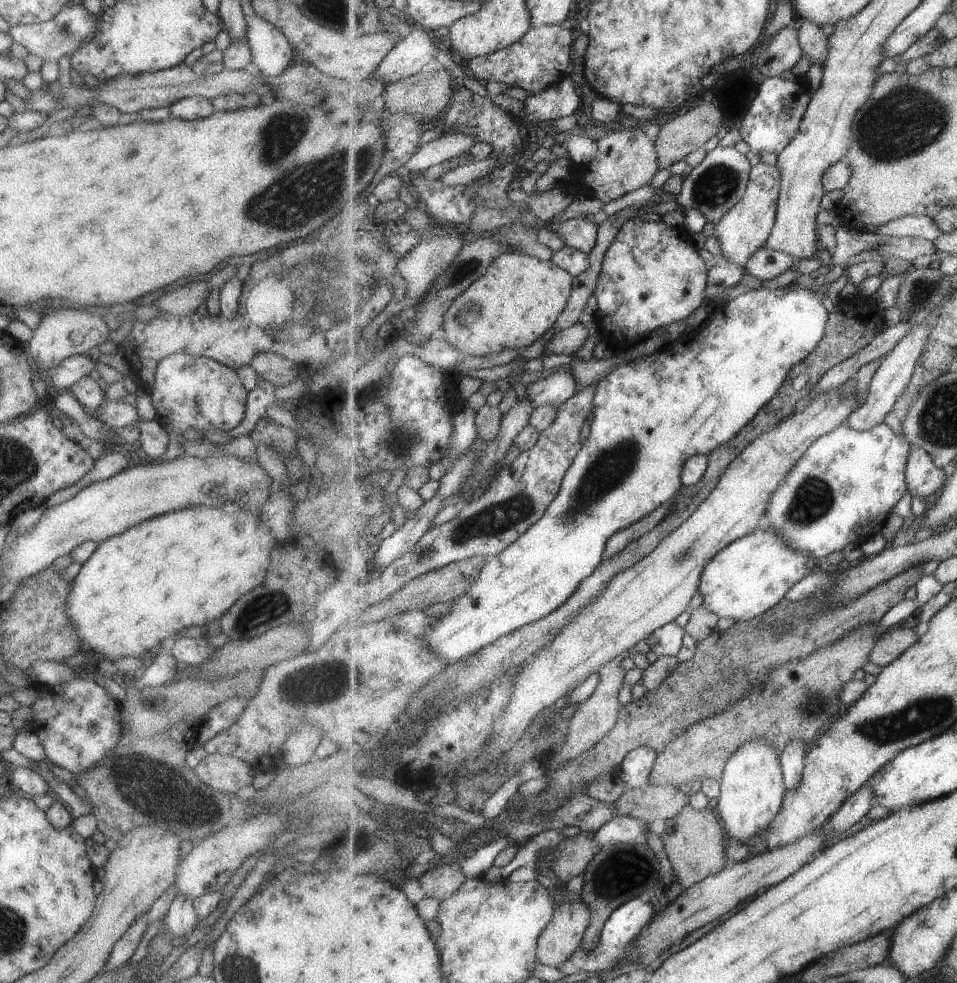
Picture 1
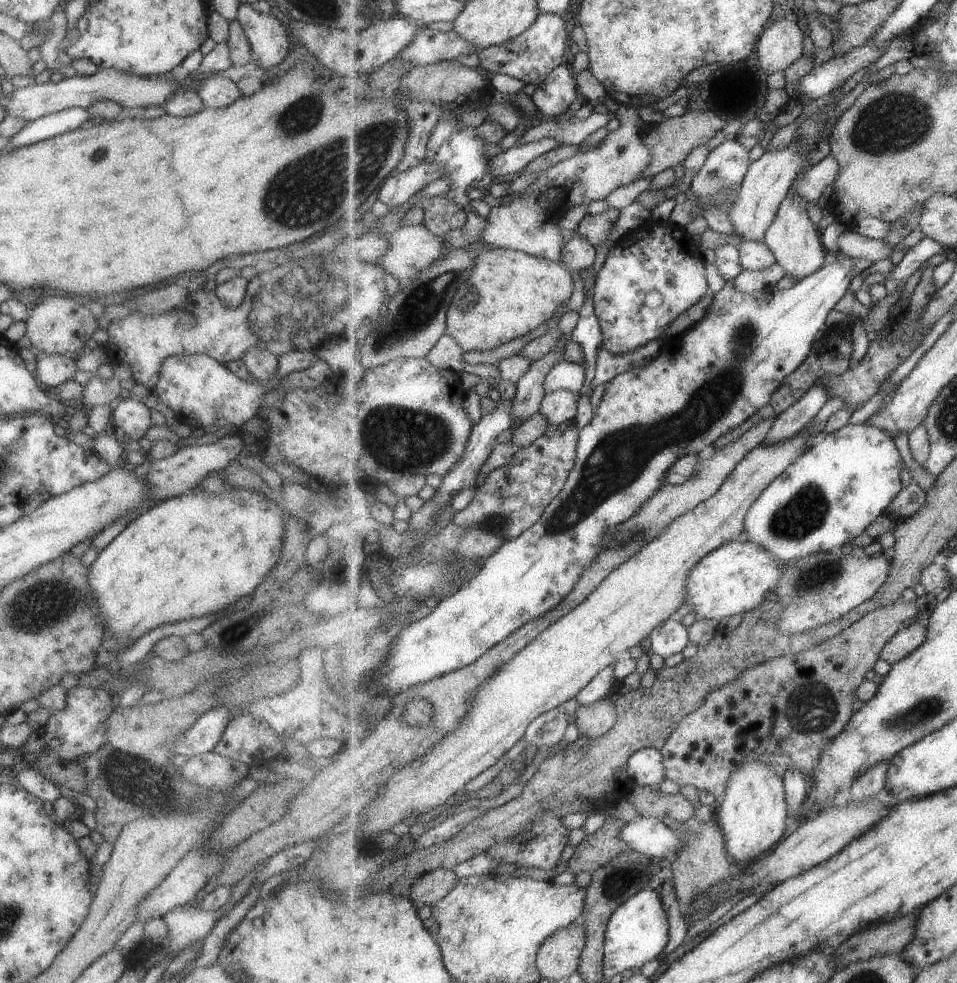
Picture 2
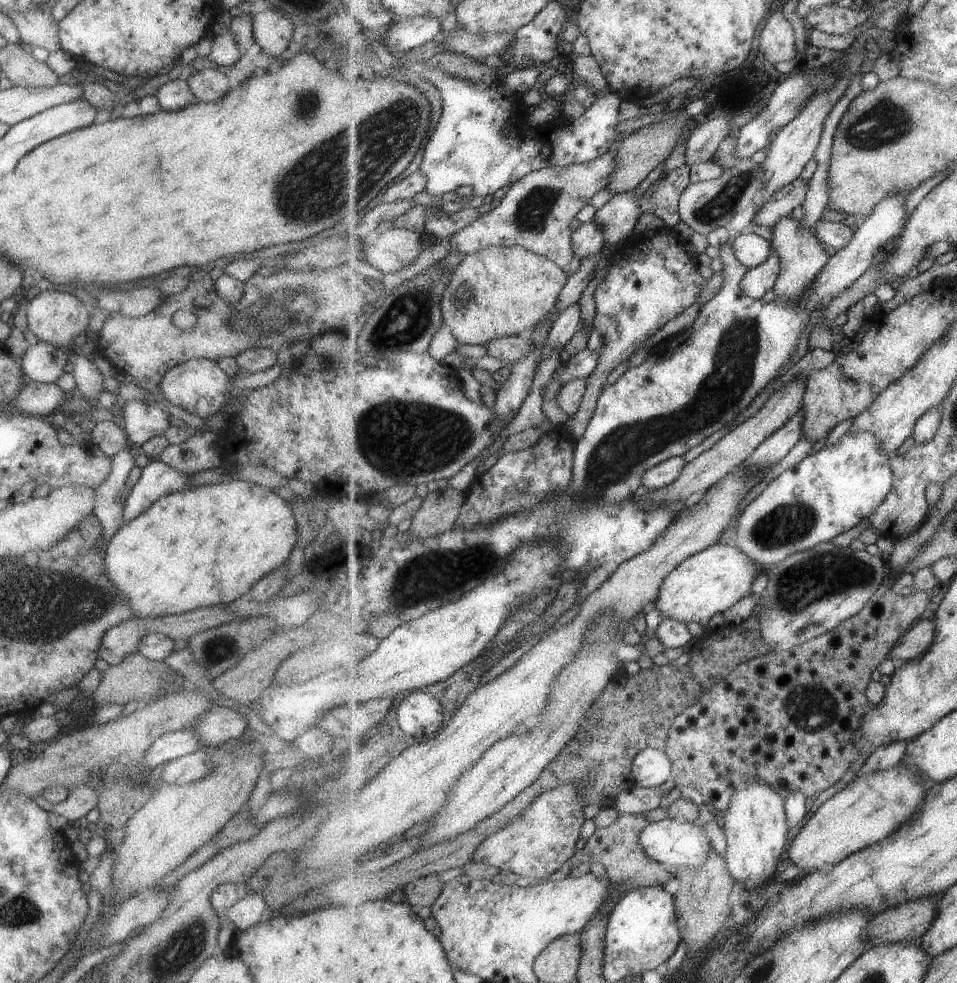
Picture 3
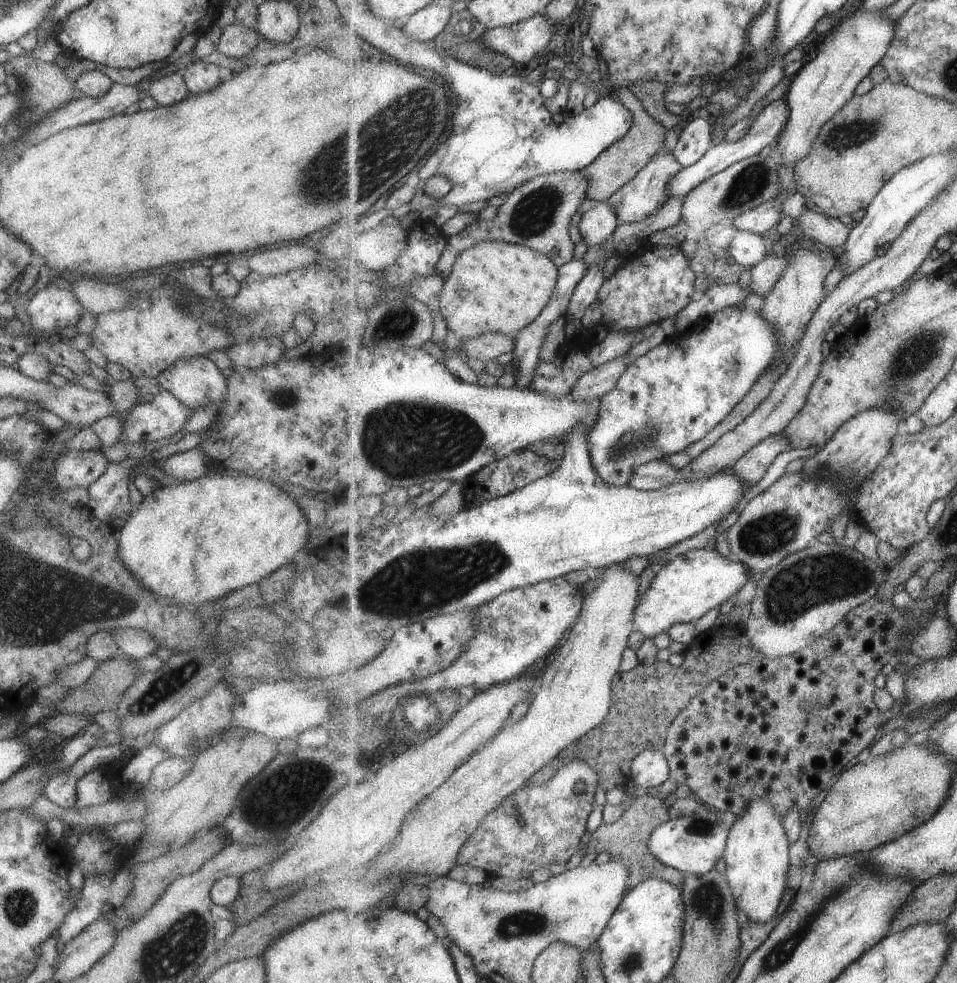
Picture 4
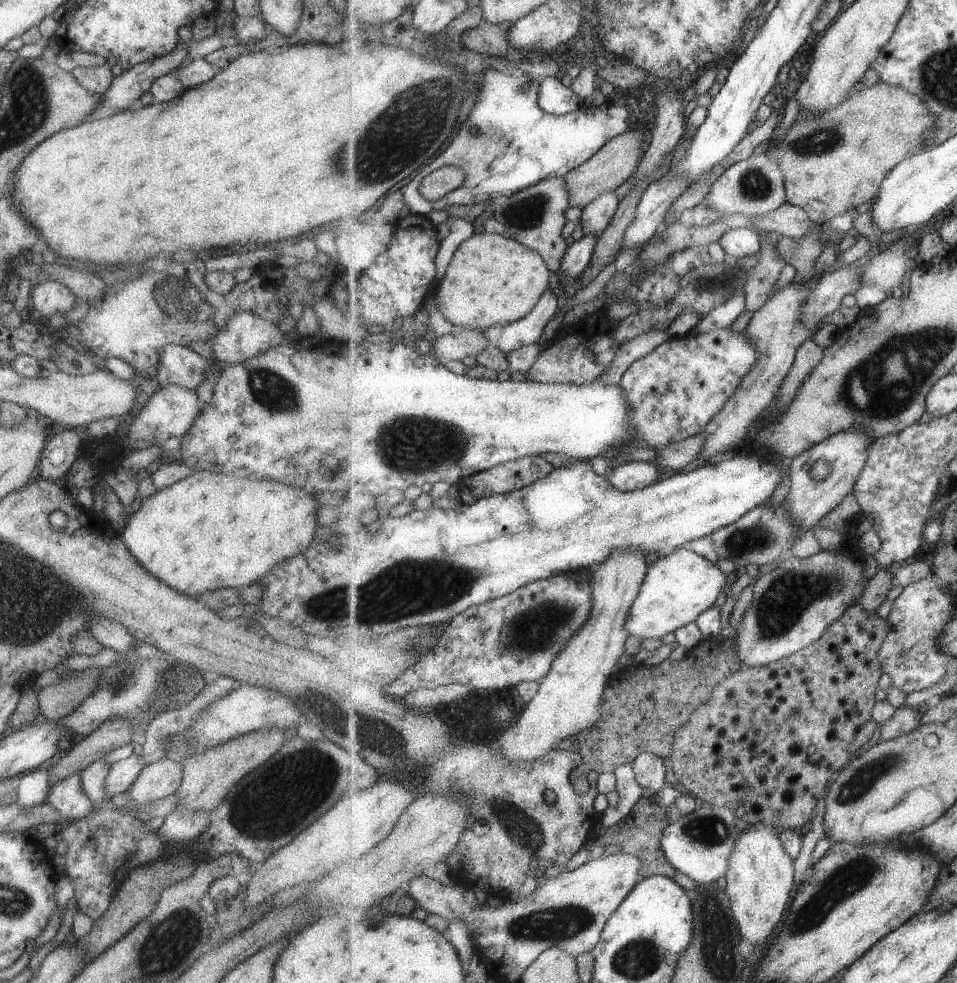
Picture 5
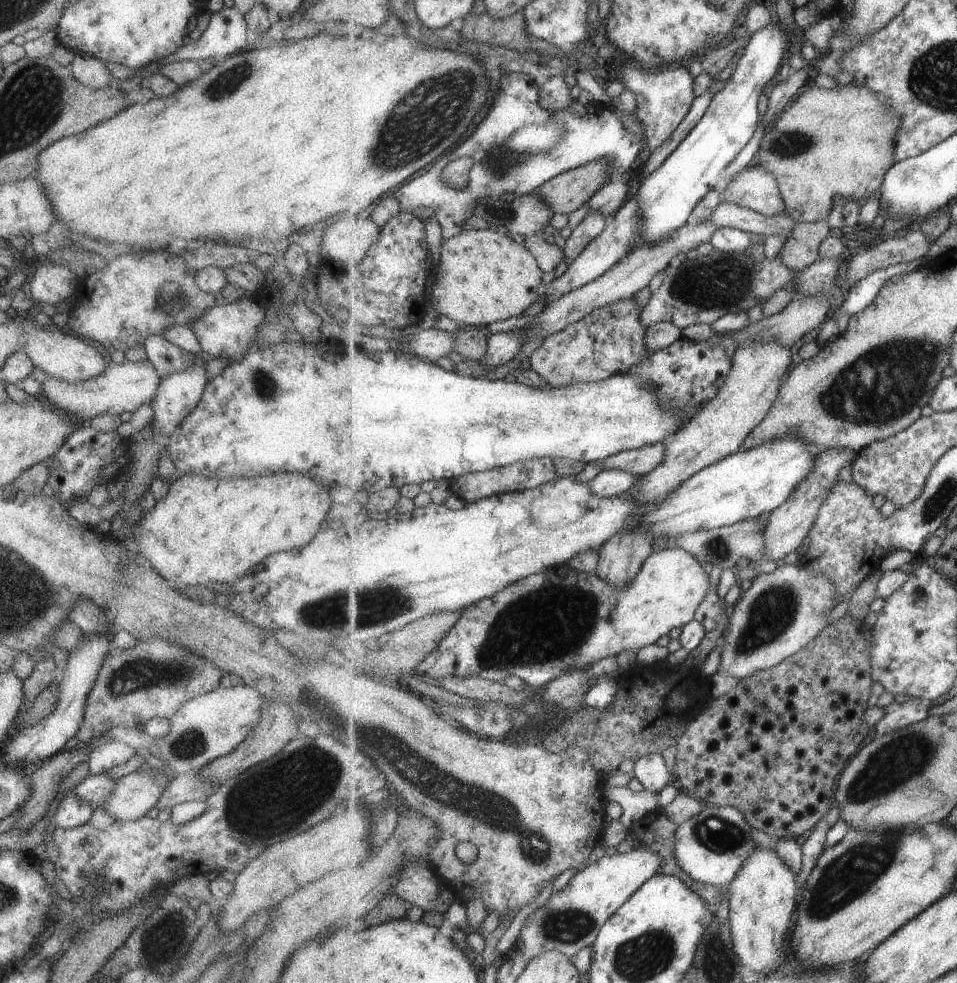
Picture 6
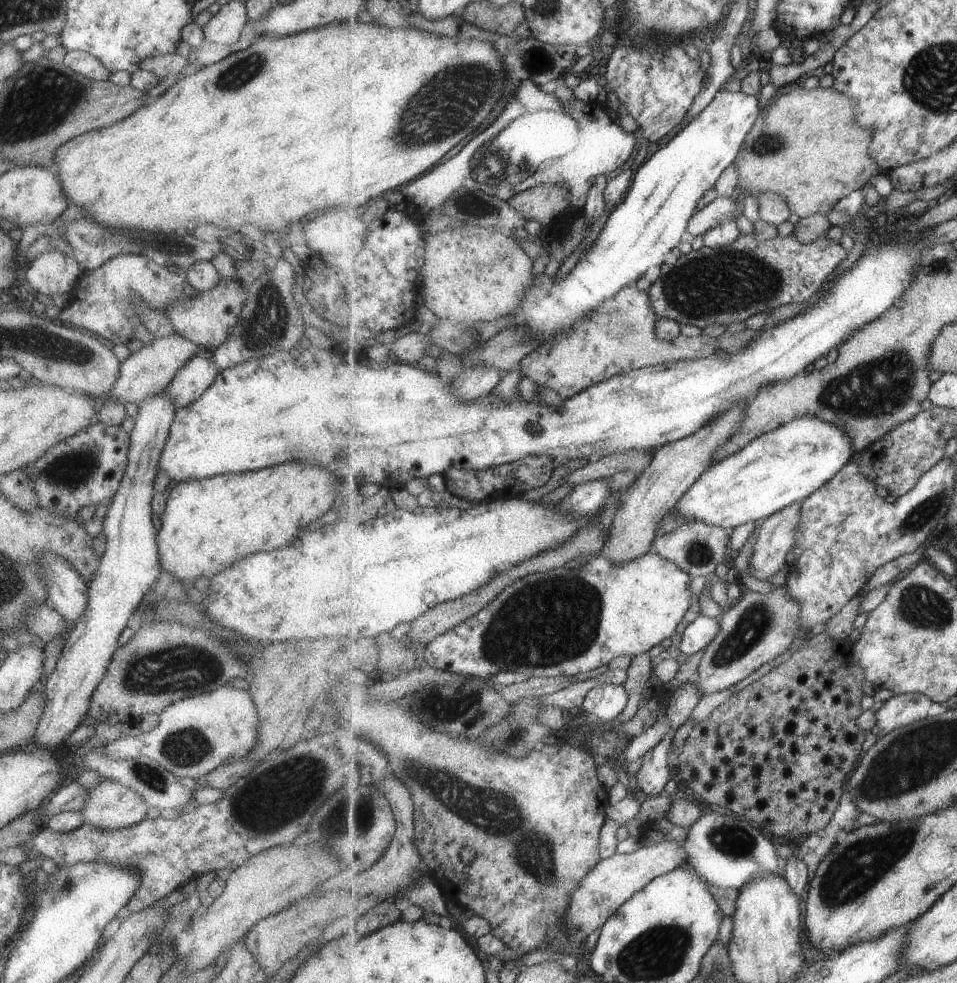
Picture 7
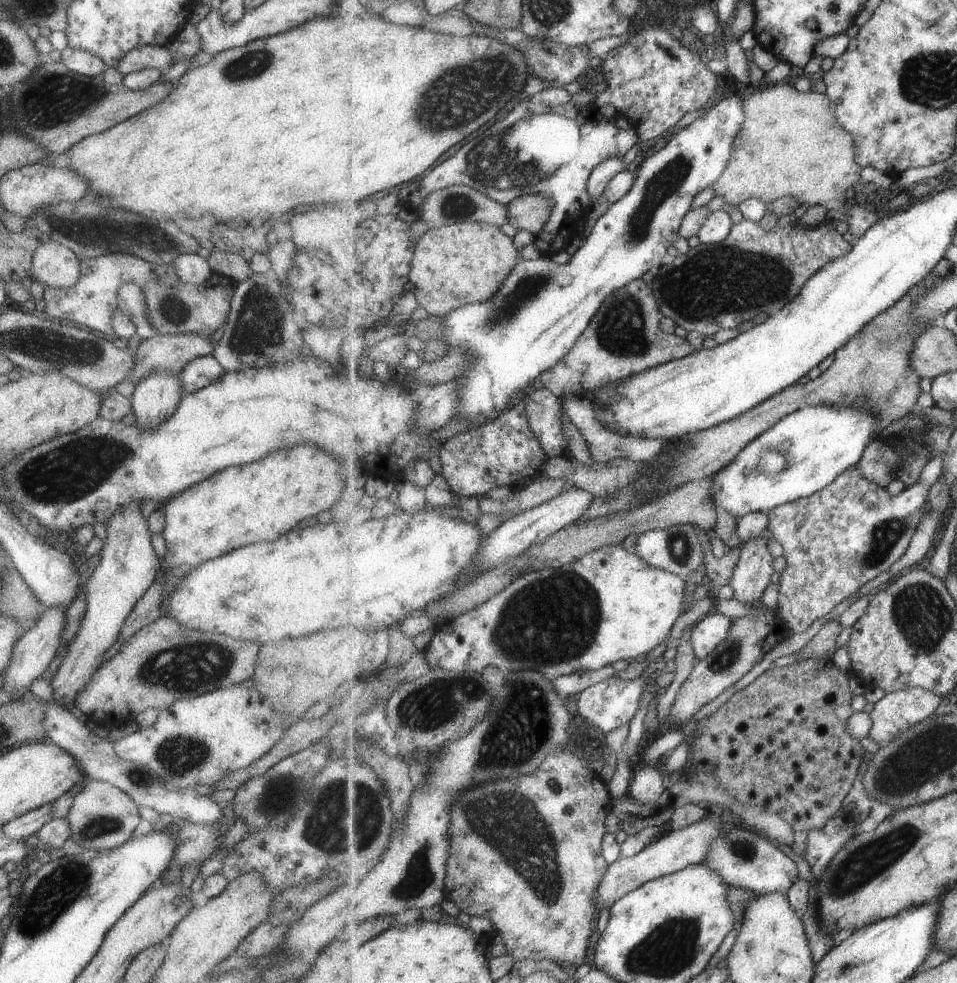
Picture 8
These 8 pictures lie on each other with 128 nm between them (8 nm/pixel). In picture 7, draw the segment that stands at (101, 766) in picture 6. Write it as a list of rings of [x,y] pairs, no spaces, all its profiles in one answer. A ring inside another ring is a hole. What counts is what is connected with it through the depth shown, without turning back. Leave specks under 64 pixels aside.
[[[224,685],[215,691],[183,698],[169,704],[158,715],[158,724],[152,730],[140,732],[138,736],[131,738],[112,739],[102,746],[101,750],[113,759],[135,759],[144,755],[157,762],[173,777],[197,780],[220,765],[237,761],[253,751],[257,742],[257,726],[259,726],[259,720],[250,693],[247,690]]]

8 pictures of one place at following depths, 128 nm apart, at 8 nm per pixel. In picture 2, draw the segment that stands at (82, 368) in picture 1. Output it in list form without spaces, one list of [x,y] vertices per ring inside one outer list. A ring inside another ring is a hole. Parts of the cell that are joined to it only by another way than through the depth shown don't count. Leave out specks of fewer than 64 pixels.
[[[37,351],[36,359],[36,381],[45,389],[55,388],[63,382],[71,381],[79,368],[75,366],[75,358],[70,355],[53,355]]]

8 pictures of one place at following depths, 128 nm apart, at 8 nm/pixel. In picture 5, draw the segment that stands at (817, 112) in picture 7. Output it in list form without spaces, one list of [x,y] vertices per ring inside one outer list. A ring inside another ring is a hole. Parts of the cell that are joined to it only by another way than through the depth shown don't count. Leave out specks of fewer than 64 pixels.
[[[878,82],[849,95],[836,108],[817,115],[799,113],[782,140],[772,146],[770,153],[784,173],[788,203],[804,209],[813,223],[823,225],[860,204],[872,204],[891,170],[904,159],[920,154],[923,148],[927,148],[922,135],[933,124],[934,117],[915,94],[899,86]]]

